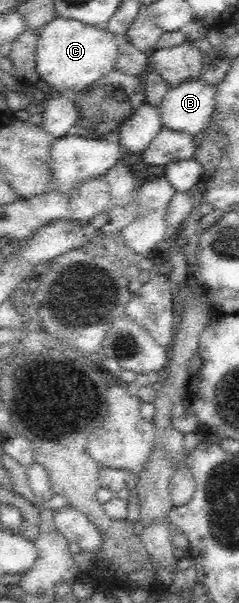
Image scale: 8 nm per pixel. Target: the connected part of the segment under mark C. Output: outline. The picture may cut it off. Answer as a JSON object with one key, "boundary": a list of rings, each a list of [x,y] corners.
{"boundary":[[[54,16],[37,30],[37,37],[35,62],[39,77],[56,91],[86,88],[114,70],[118,61],[117,36],[73,18]]]}

